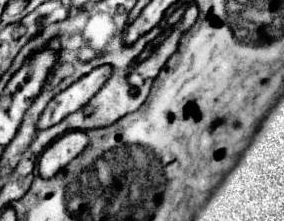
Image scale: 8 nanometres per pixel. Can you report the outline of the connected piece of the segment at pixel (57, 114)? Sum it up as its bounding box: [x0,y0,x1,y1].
[38,66,112,130]

